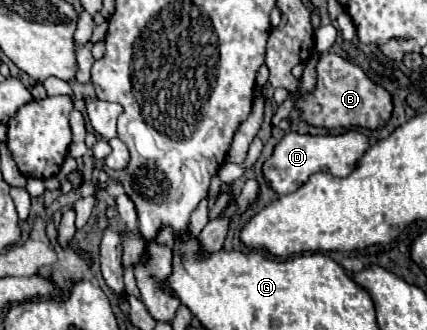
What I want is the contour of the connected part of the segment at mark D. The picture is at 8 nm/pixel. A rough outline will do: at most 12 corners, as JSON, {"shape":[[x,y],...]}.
{"shape":[[287,132],[263,164],[277,194],[315,172],[347,176],[369,142],[361,132]]}

